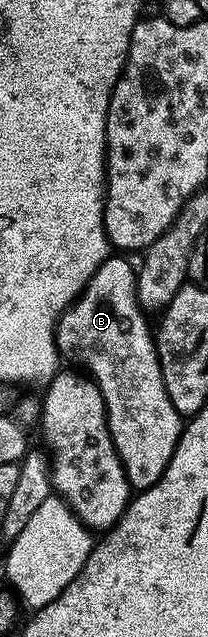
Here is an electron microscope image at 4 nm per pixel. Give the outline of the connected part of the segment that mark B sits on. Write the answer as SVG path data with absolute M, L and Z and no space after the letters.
M109 256L94 272L94 276L80 293L80 297L64 311L56 325L56 347L65 359L73 358L81 362L97 388L102 392L102 400L108 417L108 431L114 440L114 448L124 465L124 471L133 491L150 488L163 476L174 448L180 439L182 416L170 404L166 396L166 384L162 380L162 368L156 351L156 339L153 327L148 327L145 311L140 309L136 295L136 275L134 266L124 256Z

